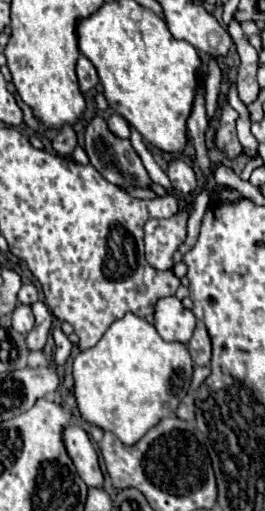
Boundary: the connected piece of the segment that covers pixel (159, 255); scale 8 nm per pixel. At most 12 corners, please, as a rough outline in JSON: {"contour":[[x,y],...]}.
{"contour":[[188,213],[144,225],[146,261],[172,267]]}

